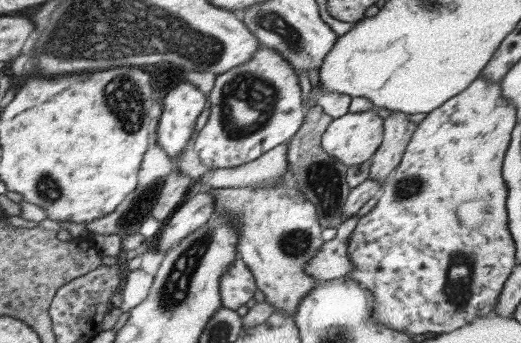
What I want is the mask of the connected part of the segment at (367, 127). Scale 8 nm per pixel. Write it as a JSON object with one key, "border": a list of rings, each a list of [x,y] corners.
{"border":[[[377,109],[359,113],[347,112],[343,117],[333,118],[322,135],[321,147],[345,165],[359,165],[379,149],[383,141],[384,119],[379,116]]]}

